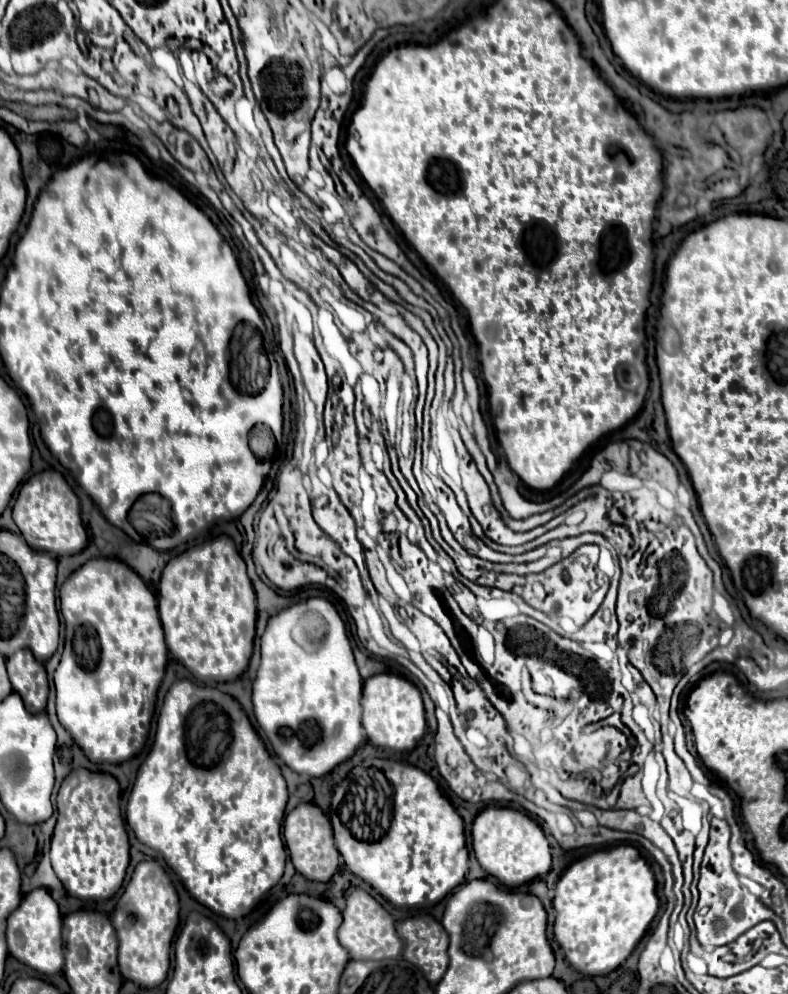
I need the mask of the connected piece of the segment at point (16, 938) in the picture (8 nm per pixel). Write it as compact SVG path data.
M32 890L28 896L24 896L22 904L8 916L8 950L10 954L20 960L22 964L30 966L32 970L52 976L62 972L64 968L64 954L62 954L62 916L58 910L58 904L52 900L52 896L44 890Z

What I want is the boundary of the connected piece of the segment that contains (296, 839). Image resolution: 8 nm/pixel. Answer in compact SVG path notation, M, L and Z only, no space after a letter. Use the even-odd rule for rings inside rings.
M302 804L294 808L284 820L284 840L286 840L286 848L290 852L290 858L296 870L304 878L316 880L316 882L330 882L334 872L340 868L340 854L334 846L332 824L320 808L312 804Z

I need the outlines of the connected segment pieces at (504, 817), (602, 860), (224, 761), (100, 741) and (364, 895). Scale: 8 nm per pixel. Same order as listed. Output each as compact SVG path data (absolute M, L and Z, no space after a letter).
M486 808L480 812L472 826L472 846L480 866L504 886L522 886L534 878L546 876L552 866L550 842L542 828L526 814L510 808Z
M616 846L612 850L594 852L573 862L554 888L554 938L562 946L568 962L578 972L588 976L604 976L616 970L632 954L640 938L647 934L659 906L654 874L636 848Z
M178 680L172 684L172 688L168 690L166 698L164 698L164 706L160 710L160 718L158 718L158 732L156 732L156 740L152 746L152 752L148 754L146 762L140 766L130 800L128 800L128 808L126 808L126 820L128 826L134 830L136 838L150 846L156 852L162 852L164 860L168 862L168 866L178 874L178 878L186 884L188 892L192 894L192 898L204 906L208 906L212 912L216 912L218 916L224 918L232 918L238 920L242 916L246 916L258 902L260 898L278 884L278 880L284 874L284 866L286 866L286 852L284 852L284 842L282 842L282 818L286 812L286 804L288 804L288 786L286 780L282 778L282 772L278 768L278 764L270 758L270 754L266 752L262 740L258 738L256 730L252 728L248 716L244 714L244 710L240 708L240 704L220 692L218 688L210 688L210 686L198 686L190 680Z
M94 558L76 570L60 588L60 610L66 636L64 652L54 674L56 710L60 724L94 764L122 764L136 756L148 736L156 692L168 664L168 648L158 616L158 604L144 580L120 560Z
M356 888L348 896L342 916L344 916L344 922L340 926L338 938L340 938L340 944L348 950L352 960L384 960L384 958L398 958L402 954L404 944L396 934L394 918L368 892Z

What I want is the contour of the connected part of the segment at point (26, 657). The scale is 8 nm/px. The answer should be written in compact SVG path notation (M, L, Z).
M28 648L18 650L14 656L10 656L6 660L6 666L12 690L22 696L26 710L30 714L44 712L50 694L46 668L32 656Z

